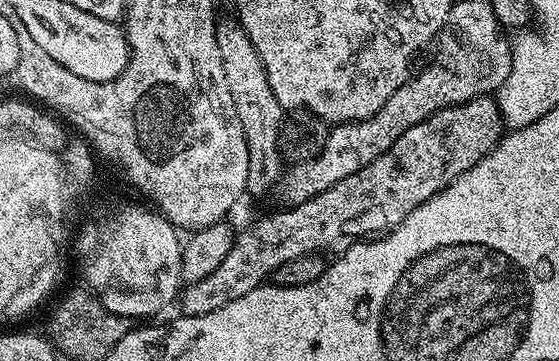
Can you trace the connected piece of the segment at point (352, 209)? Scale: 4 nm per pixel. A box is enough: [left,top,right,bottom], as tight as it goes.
[178,95,505,316]

